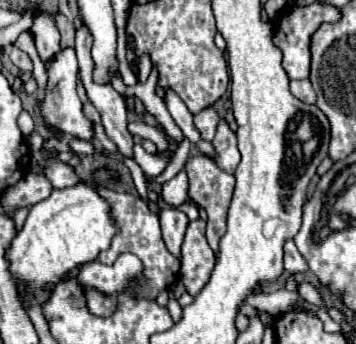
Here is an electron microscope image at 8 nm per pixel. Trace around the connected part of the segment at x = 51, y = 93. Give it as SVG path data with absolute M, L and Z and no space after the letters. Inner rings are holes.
M72 47L62 49L46 67L48 71L48 89L46 89L46 99L44 103L38 107L38 113L42 115L46 125L54 125L58 127L64 135L68 137L78 137L82 141L92 141L92 121L86 119L86 115L82 113L82 103L78 99L76 93L76 71L78 71L78 61L76 61L76 53Z

